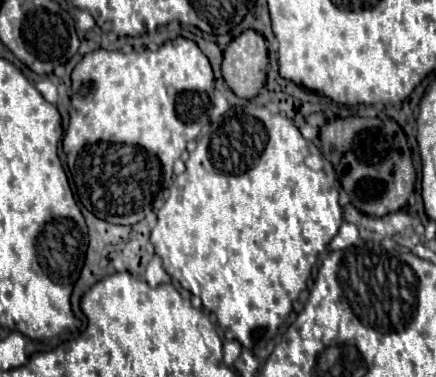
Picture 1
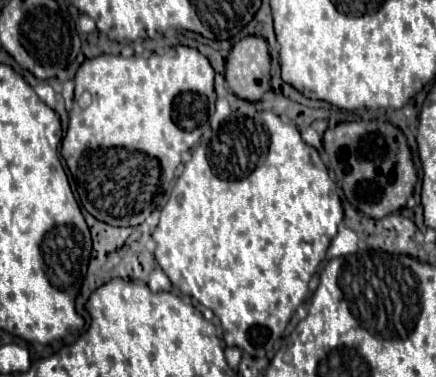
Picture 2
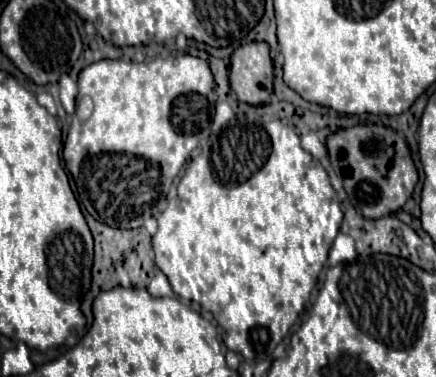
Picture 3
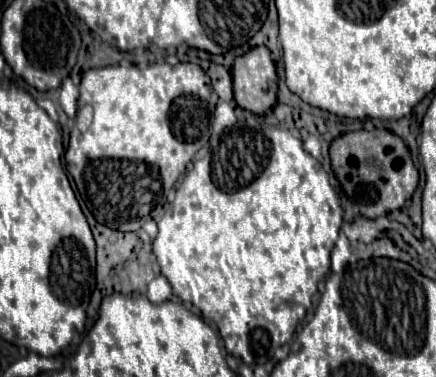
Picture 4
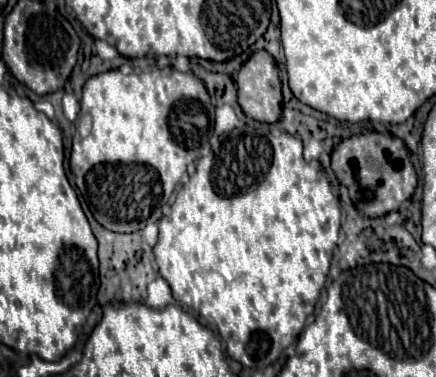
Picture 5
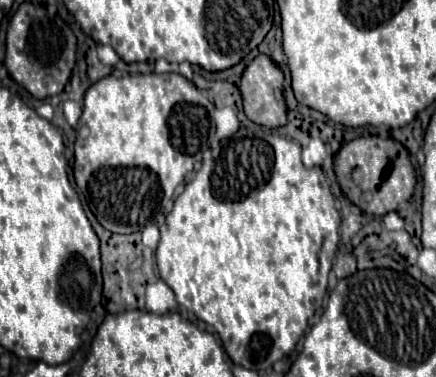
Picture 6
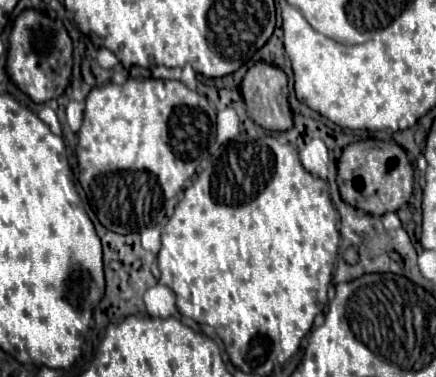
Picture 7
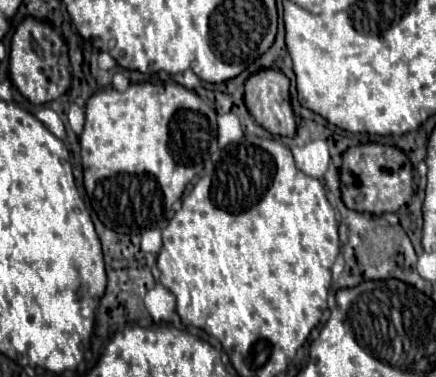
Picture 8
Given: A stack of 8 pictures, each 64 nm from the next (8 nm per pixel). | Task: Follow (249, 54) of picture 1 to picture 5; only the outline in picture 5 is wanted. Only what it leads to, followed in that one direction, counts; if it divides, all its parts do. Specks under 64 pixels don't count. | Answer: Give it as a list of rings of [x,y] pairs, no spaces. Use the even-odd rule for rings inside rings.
[[[260,50],[240,68],[238,102],[242,112],[258,122],[274,124],[282,120],[282,84],[274,58]]]

